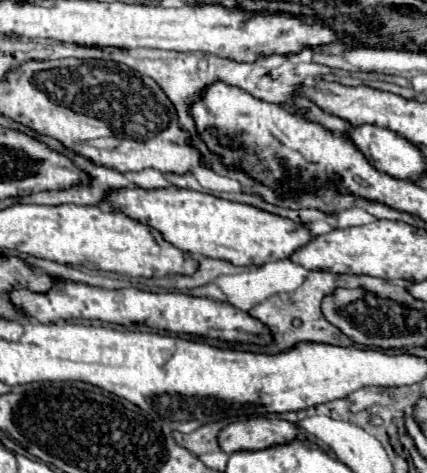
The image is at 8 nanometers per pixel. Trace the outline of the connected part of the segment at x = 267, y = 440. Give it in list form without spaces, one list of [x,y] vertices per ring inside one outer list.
[[[252,418],[246,422],[228,424],[220,436],[220,448],[226,454],[240,450],[264,450],[278,444],[288,444],[302,438],[300,428],[280,418]]]

